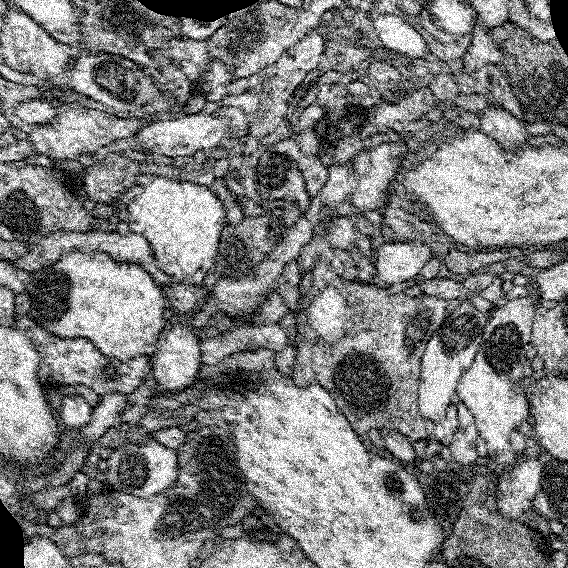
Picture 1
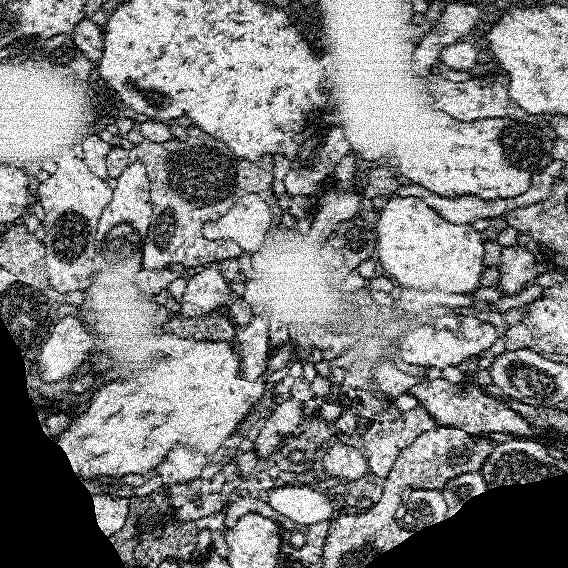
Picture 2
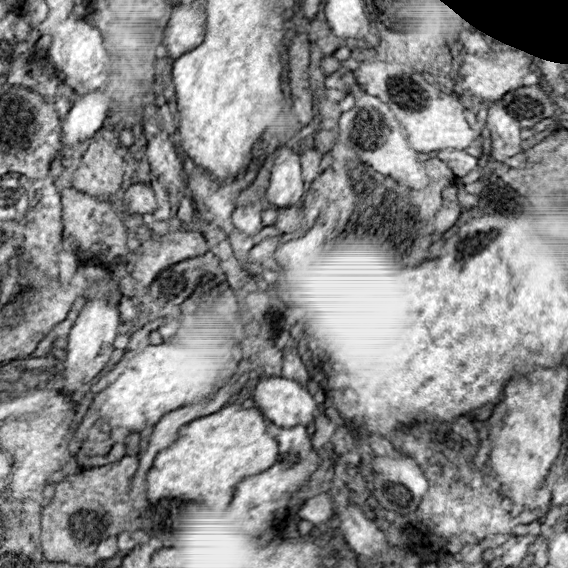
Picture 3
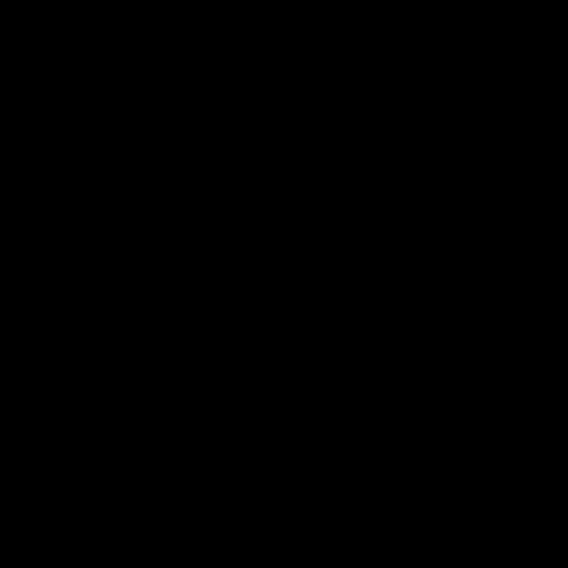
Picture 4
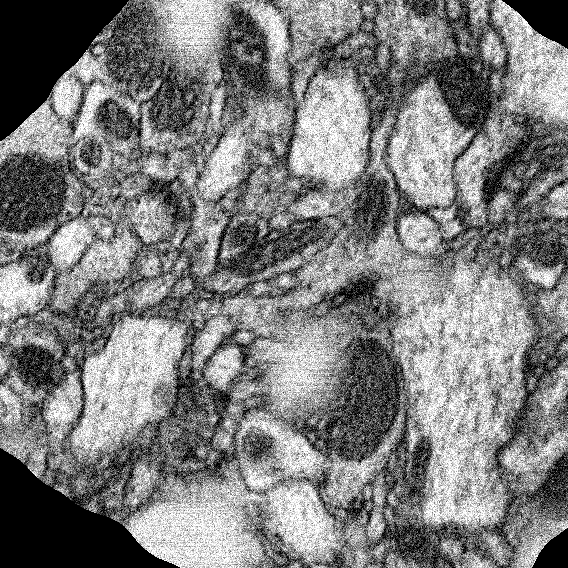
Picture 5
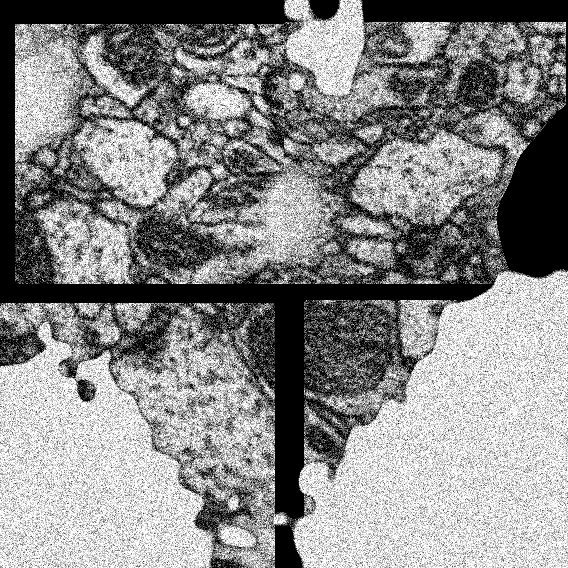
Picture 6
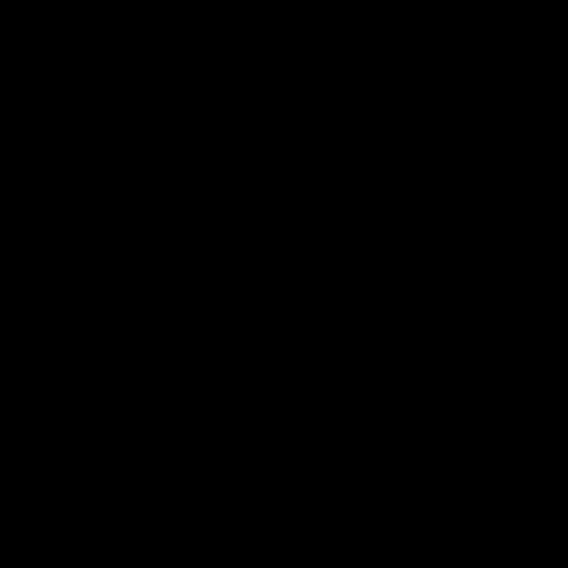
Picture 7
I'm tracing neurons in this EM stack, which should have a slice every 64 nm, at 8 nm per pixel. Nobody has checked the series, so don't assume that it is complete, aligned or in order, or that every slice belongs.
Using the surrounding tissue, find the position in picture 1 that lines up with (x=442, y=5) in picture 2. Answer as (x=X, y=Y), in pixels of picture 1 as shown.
(x=85, y=467)

